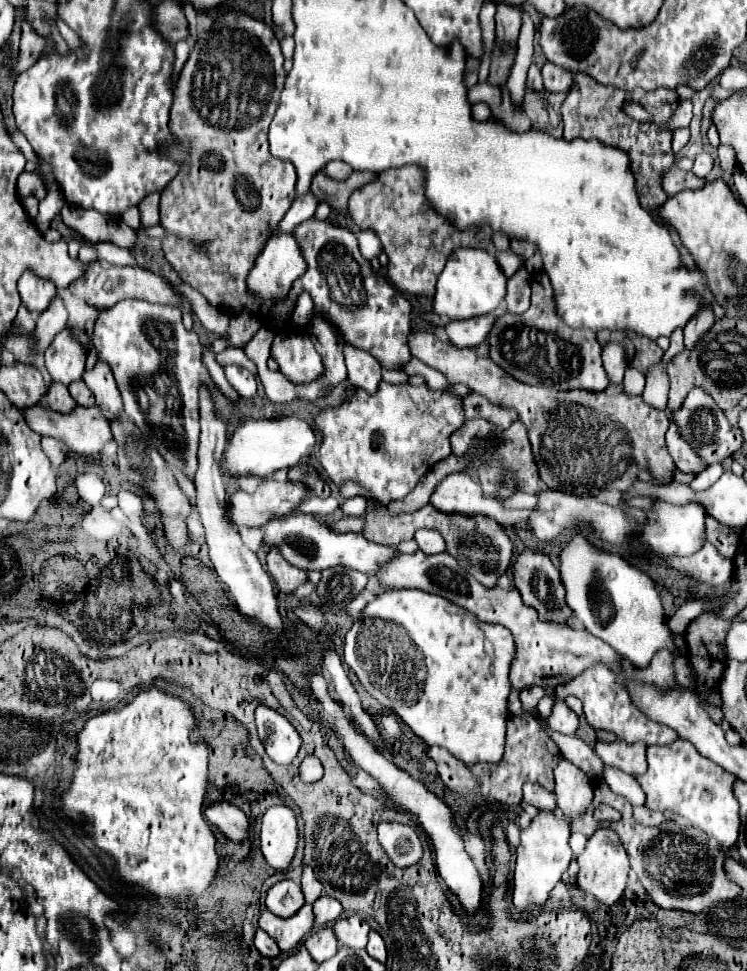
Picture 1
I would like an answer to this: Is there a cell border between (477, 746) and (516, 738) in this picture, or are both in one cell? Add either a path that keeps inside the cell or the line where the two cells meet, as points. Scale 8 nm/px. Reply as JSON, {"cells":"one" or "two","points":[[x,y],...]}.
{"cells":"two","points":[[428,747],[435,745],[447,749],[455,758],[464,762],[468,767],[473,767],[480,763],[499,763],[504,754],[507,722],[510,715]]}

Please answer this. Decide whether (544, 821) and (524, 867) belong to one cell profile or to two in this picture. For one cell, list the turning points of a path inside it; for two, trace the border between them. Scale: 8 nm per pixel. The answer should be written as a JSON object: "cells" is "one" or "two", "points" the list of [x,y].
{"cells":"one","points":[[531,844]]}

